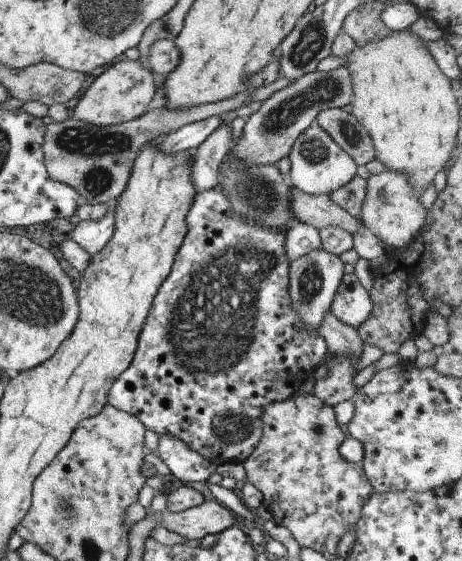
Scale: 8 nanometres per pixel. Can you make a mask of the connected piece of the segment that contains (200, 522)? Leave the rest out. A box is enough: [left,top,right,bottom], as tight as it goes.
[161,497,235,539]

